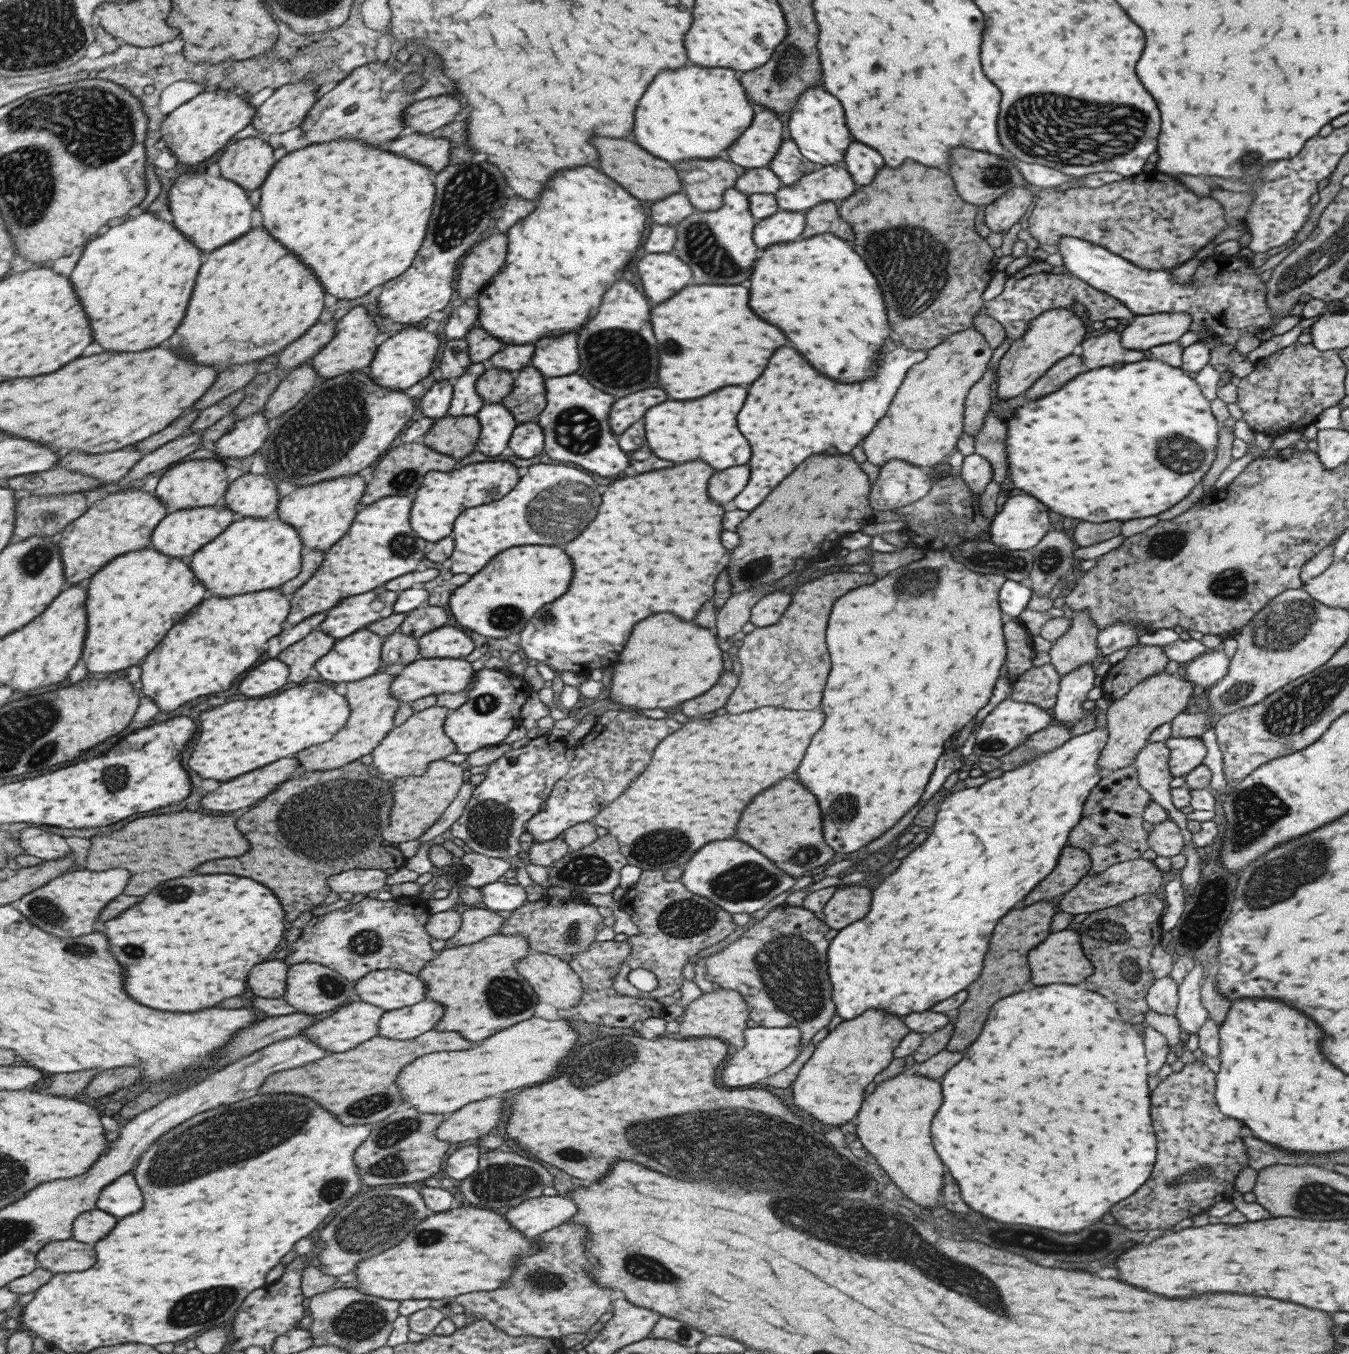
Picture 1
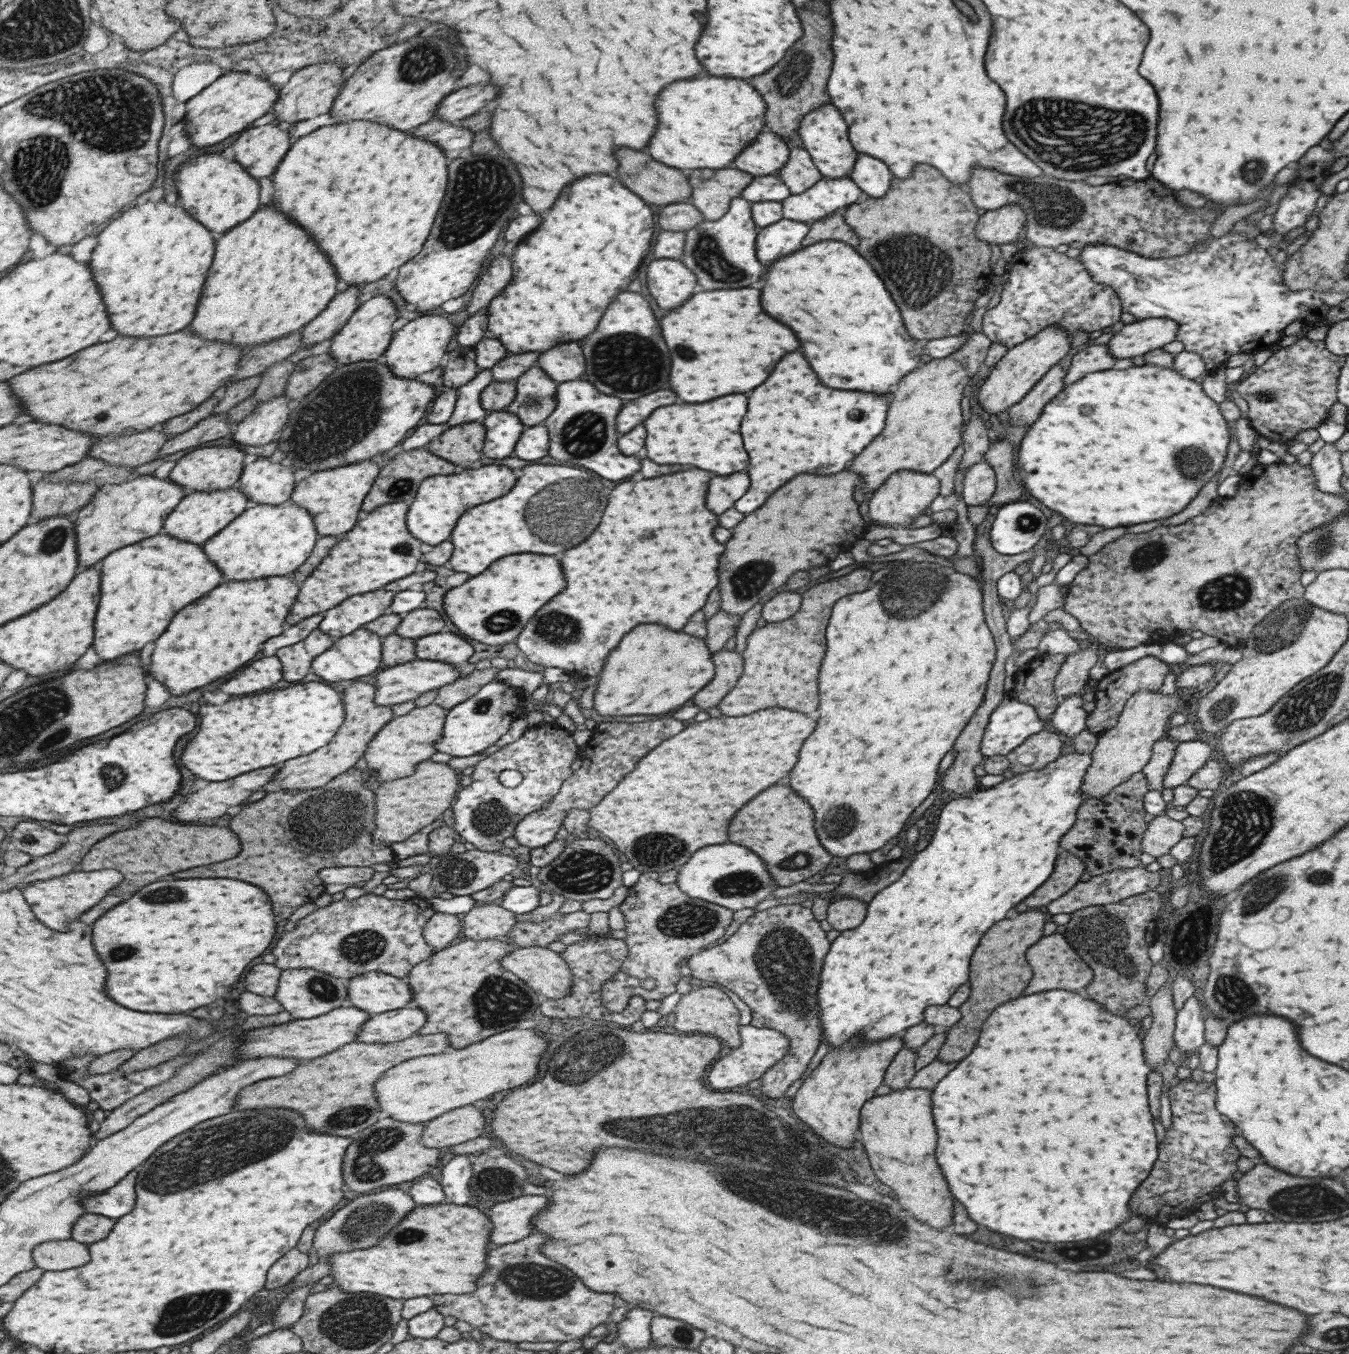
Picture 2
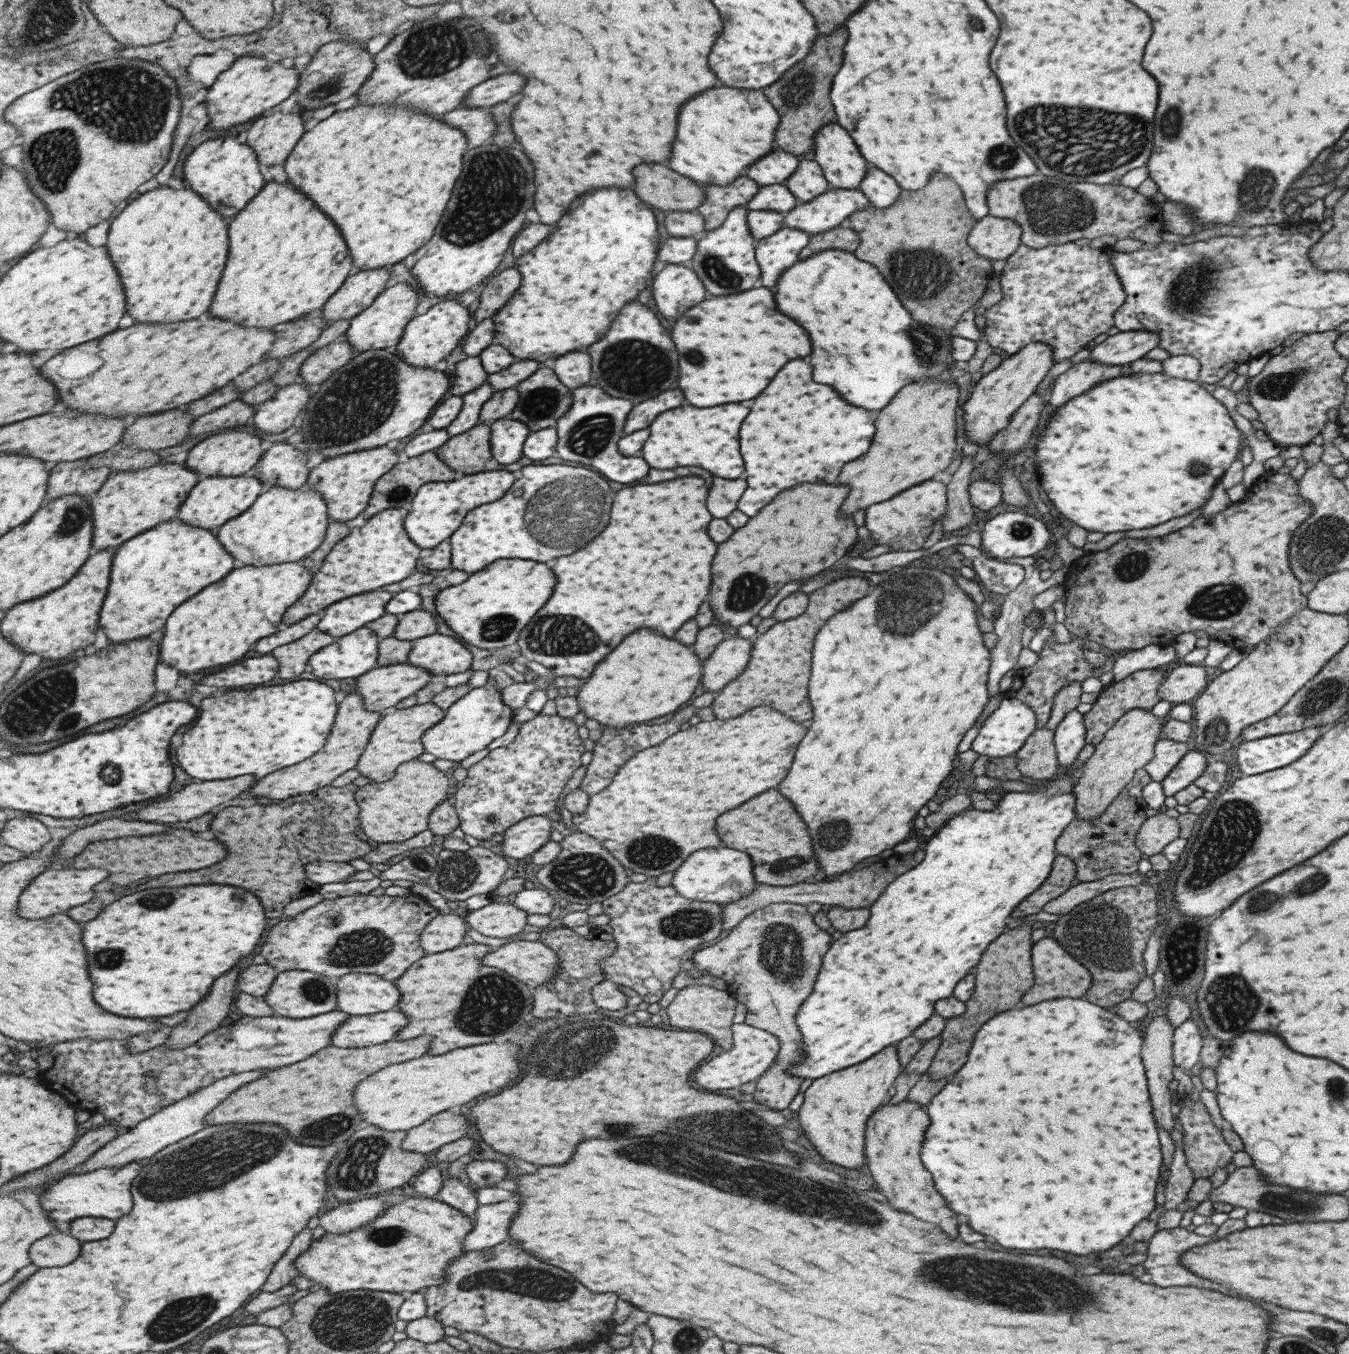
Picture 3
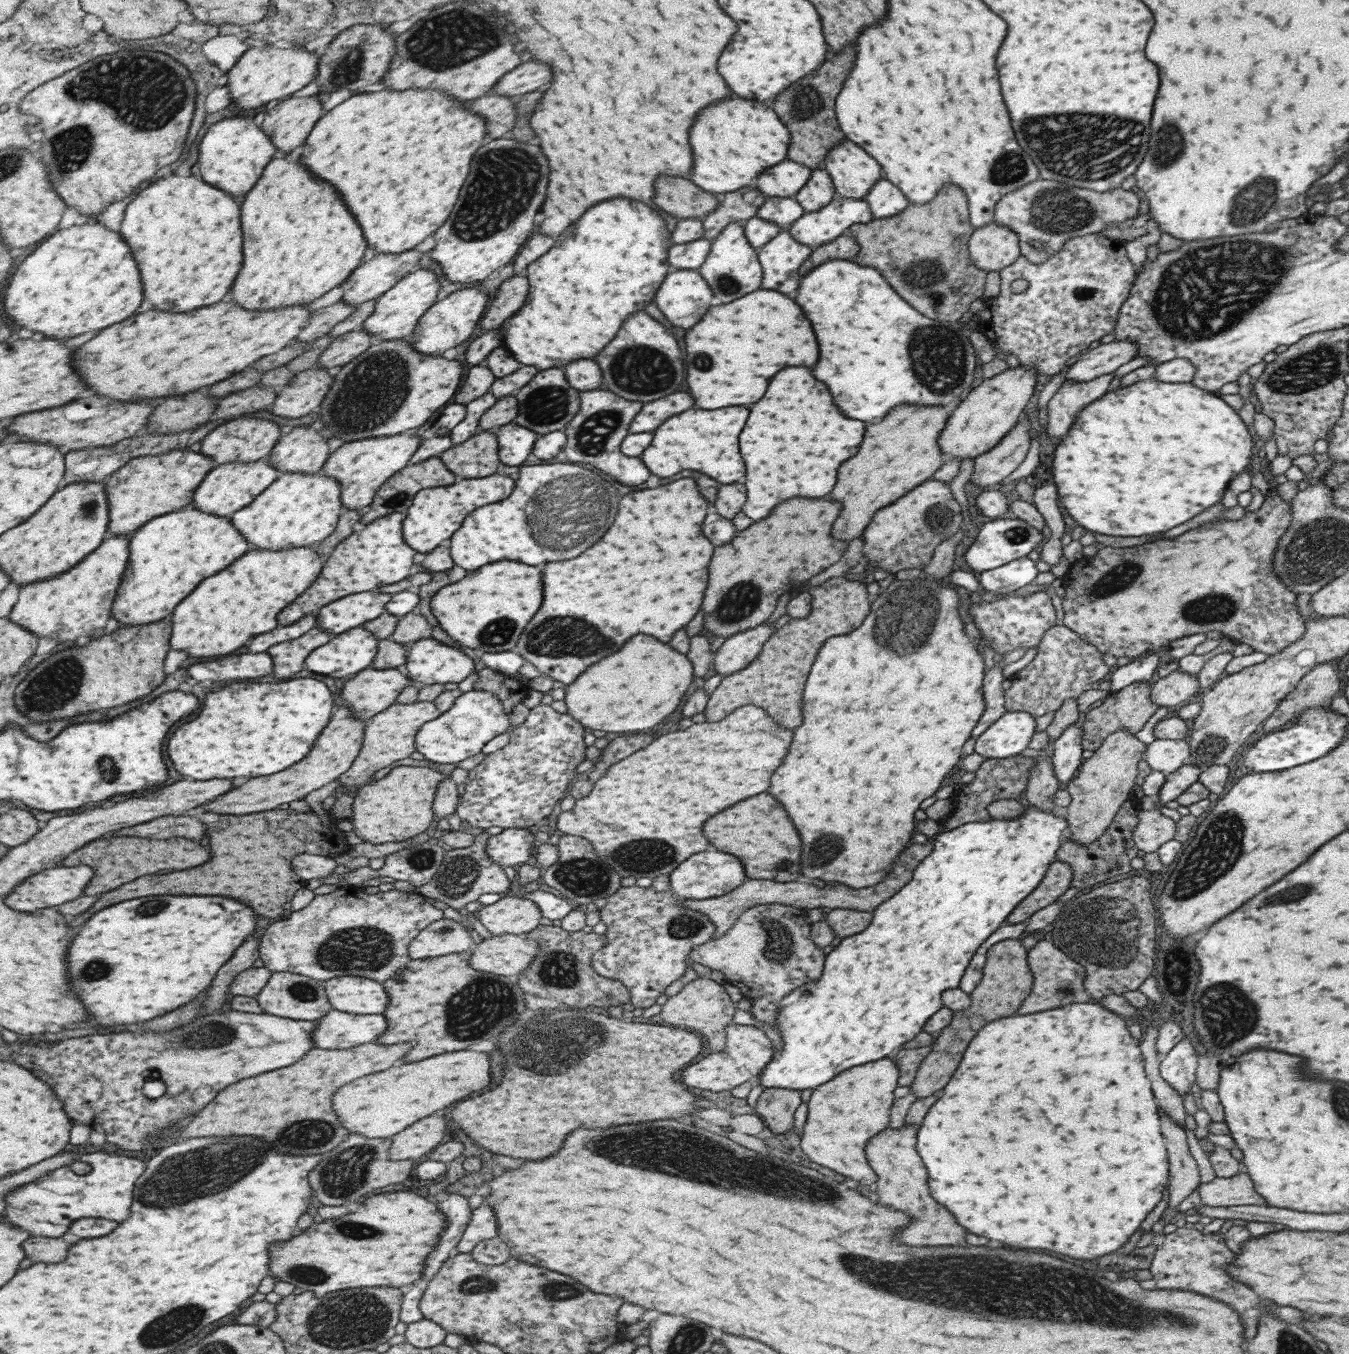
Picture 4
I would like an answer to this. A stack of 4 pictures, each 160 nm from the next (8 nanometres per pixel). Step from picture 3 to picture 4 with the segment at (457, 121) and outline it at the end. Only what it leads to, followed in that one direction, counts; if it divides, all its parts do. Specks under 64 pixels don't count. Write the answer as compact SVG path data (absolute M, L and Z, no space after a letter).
M485 94L468 102L465 107L473 114L478 114L484 118L485 138L487 140L506 136L513 128L515 109L511 96Z

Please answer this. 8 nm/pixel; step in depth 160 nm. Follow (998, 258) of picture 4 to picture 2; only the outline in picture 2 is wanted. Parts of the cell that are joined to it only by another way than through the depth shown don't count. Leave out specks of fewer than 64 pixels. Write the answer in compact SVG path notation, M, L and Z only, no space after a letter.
M1006 204L995 210L985 211L975 224L975 236L984 243L1015 243L1019 230L1026 222L1026 214L1016 204Z

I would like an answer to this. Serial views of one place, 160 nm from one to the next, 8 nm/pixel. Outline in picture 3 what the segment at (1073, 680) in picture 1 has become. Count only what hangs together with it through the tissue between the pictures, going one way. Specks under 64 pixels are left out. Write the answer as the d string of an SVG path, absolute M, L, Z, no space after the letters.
M1069 710L1057 723L1052 733L1052 741L1059 764L1069 765L1084 745L1086 733L1083 717L1076 710Z

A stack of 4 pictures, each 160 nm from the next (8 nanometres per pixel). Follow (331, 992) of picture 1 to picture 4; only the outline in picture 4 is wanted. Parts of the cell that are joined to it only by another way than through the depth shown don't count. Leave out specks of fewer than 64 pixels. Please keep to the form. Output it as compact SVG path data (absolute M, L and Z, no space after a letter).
M273 973L270 982L258 994L258 1001L269 1014L277 1014L283 1018L293 1020L319 1020L327 1016L332 1010L333 1005L327 998L325 992L326 982L314 980L295 973Z

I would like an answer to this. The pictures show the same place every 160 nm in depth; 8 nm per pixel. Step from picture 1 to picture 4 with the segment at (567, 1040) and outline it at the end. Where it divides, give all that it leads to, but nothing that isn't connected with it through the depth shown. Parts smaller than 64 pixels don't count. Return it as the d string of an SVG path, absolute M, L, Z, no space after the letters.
M457 1050L421 1062L391 1066L391 1070L355 1080L335 1094L335 1110L339 1110L339 1118L343 1118L343 1124L351 1132L367 1138L387 1138L435 1110L469 1096L469 1092L483 1090L489 1082L489 1056L473 1050Z

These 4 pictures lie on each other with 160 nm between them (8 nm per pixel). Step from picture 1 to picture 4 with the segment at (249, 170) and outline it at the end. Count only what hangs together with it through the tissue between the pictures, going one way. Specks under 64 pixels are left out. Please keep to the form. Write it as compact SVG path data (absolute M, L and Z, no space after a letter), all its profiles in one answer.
M317 95L303 99L291 97L265 112L262 130L274 142L280 155L285 155L306 144L325 112L325 103Z

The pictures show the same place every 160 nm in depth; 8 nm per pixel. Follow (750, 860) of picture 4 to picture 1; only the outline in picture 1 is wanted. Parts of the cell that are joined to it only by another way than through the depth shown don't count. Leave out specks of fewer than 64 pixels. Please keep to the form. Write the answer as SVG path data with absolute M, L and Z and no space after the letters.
M781 780L775 784L775 788L769 786L751 800L741 816L743 818L739 818L737 824L737 838L759 850L775 866L795 879L825 864L835 854L823 842L821 814L815 796L809 794L797 780Z

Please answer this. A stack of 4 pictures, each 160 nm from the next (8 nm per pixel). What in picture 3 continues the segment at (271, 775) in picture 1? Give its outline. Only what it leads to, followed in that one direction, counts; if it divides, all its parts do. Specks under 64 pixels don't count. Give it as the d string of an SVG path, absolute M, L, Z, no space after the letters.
M243 776L243 778L231 778L227 782L219 780L219 782L201 782L201 784L193 784L193 786L187 786L183 792L175 794L173 798L165 800L165 802L157 802L149 808L143 808L139 814L137 814L137 820L147 820L147 822L189 822L189 820L195 820L195 818L201 818L205 814L209 814L213 808L217 808L219 804L225 804L229 800L235 800L237 796L243 794L243 790L251 788L255 782L255 776Z

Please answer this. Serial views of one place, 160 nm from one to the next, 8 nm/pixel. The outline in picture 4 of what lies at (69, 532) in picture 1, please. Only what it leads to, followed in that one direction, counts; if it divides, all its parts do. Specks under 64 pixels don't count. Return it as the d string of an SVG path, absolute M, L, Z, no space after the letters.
M182 447L165 455L139 456L132 459L104 481L111 504L108 536L134 534L154 518L191 505L199 485L216 466L213 456L189 452Z

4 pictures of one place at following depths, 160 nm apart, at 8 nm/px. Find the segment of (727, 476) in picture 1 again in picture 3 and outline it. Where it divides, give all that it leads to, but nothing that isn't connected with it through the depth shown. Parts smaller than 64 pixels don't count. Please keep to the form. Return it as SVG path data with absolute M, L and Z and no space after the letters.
M713 478L709 496L707 496L707 510L713 518L725 518L731 510L735 510L735 504L745 490L745 480L723 480L723 478Z

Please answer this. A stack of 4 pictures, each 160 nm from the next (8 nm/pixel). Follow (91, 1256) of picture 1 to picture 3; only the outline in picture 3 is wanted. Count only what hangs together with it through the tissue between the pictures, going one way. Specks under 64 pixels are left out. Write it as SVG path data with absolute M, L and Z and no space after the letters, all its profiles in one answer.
M53 1234L51 1238L39 1240L31 1248L31 1260L41 1268L65 1266L81 1254L81 1248L83 1244L69 1234Z

